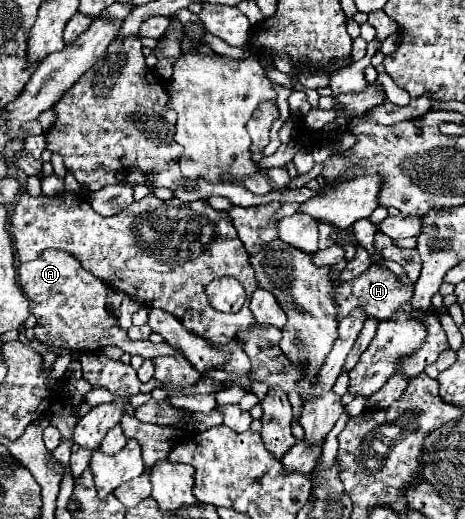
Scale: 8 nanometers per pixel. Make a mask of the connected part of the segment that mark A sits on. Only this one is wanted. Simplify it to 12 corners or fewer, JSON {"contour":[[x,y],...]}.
{"contour":[[42,251],[18,279],[36,339],[78,353],[116,345],[142,359],[180,353],[130,341],[108,287],[70,253]]}

